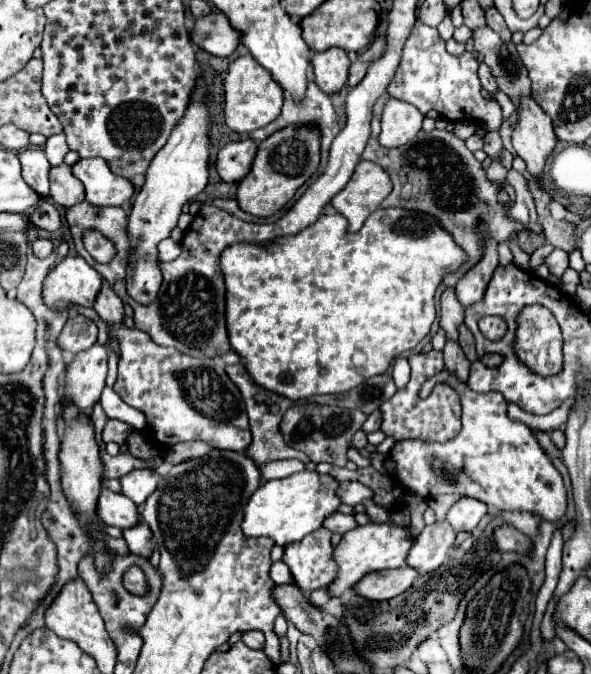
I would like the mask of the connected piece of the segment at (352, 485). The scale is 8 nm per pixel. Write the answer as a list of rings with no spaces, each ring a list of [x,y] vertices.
[[[341,481],[341,483],[339,483],[339,489],[335,491],[335,495],[337,495],[345,505],[355,505],[355,503],[365,501],[367,497],[373,497],[373,491],[359,481]]]

